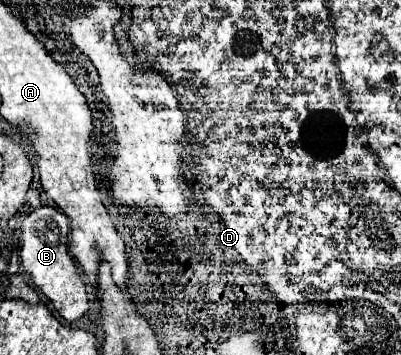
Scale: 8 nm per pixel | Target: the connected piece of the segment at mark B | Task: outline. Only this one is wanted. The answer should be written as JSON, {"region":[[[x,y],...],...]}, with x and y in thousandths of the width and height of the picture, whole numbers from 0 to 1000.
{"region":[[[92,583],[57,617],[57,696],[52,696],[52,746],[77,775],[82,803],[92,803],[147,876],[147,887],[182,910],[202,899],[222,865],[212,803],[197,780],[192,746],[172,713],[172,623],[137,583]]]}

